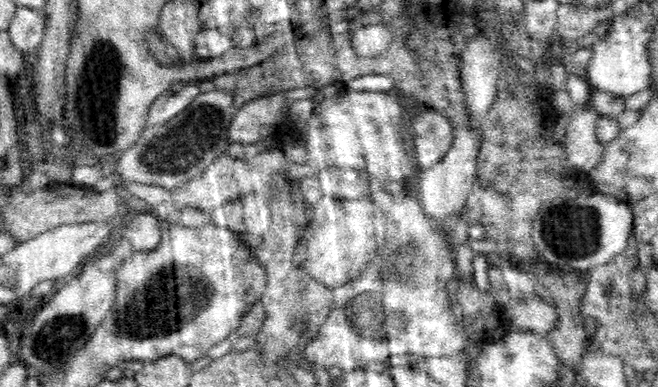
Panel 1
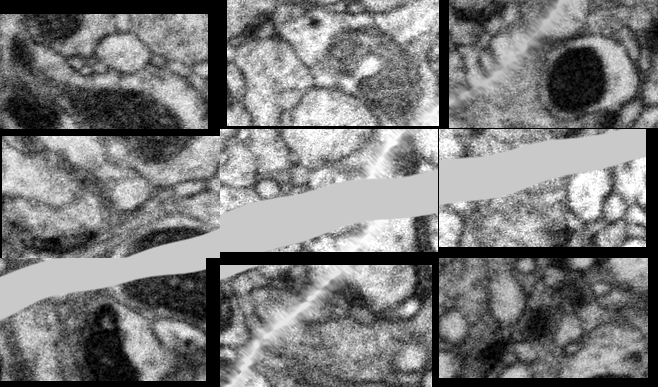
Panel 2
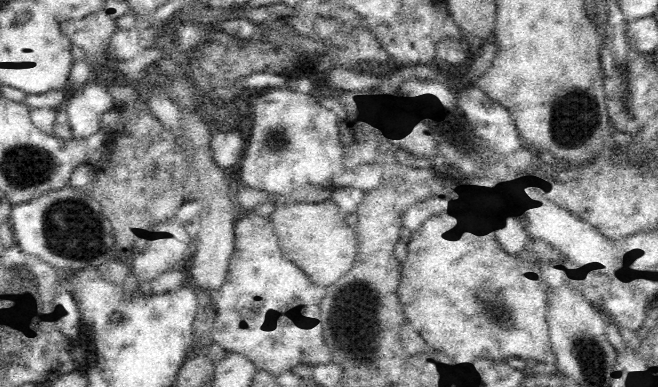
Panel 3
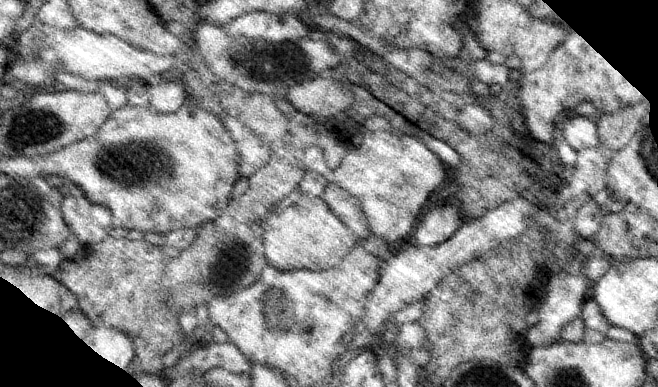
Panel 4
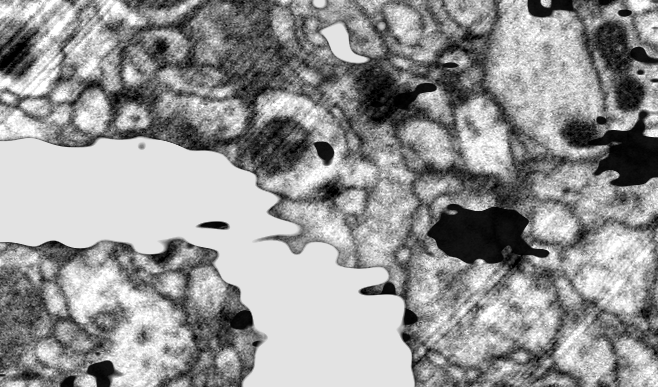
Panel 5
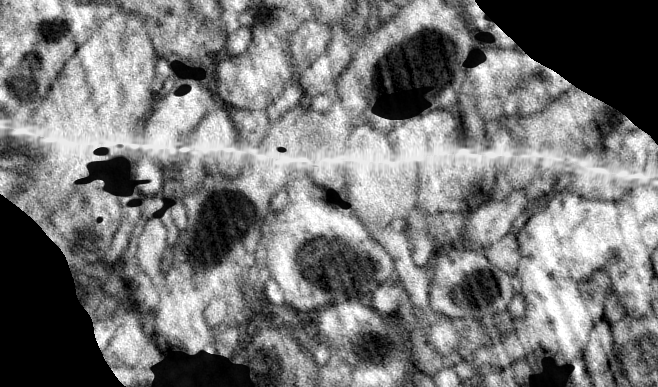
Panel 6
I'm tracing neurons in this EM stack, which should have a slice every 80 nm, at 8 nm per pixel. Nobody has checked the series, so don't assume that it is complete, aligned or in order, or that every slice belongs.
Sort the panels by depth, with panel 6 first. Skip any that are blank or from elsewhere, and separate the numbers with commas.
6, 5, 3, 4, 1, 2

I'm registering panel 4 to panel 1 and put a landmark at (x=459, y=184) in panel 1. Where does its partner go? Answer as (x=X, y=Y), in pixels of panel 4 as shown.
(x=428, y=279)

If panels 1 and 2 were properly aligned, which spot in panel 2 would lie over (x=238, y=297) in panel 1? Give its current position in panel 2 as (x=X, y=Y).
(x=201, y=119)

